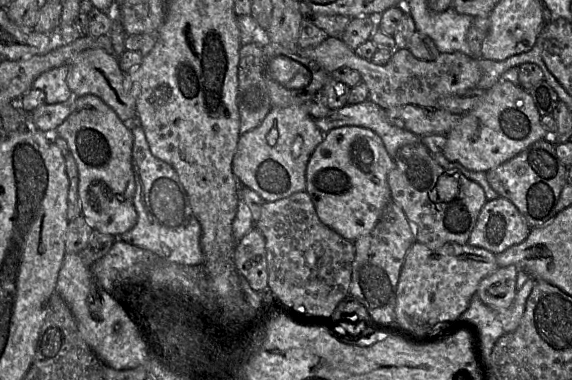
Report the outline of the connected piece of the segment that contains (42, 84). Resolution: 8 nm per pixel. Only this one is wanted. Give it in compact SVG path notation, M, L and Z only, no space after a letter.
M67 64L53 68L41 74L33 83L33 88L42 90L45 95L45 104L64 103L74 100L76 95L70 90L67 84Z

